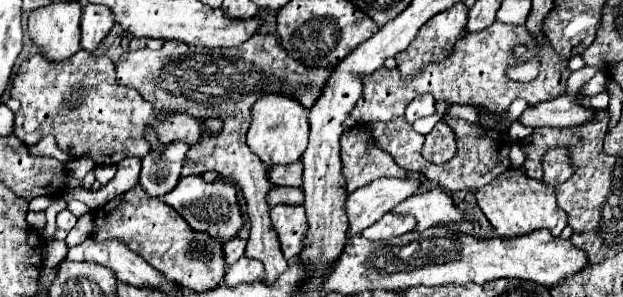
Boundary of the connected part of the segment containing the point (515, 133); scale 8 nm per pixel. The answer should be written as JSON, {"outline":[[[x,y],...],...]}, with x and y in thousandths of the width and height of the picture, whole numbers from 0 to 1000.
{"outline":[[[827,407],[820,418],[814,451],[820,475],[828,478],[852,451],[854,441],[856,431],[841,424],[839,418]]]}

